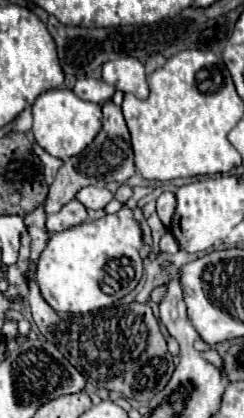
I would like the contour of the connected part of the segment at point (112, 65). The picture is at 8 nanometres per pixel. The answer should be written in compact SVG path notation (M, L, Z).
M132 56L106 62L102 66L102 78L120 92L132 92L136 98L148 98L144 66Z

